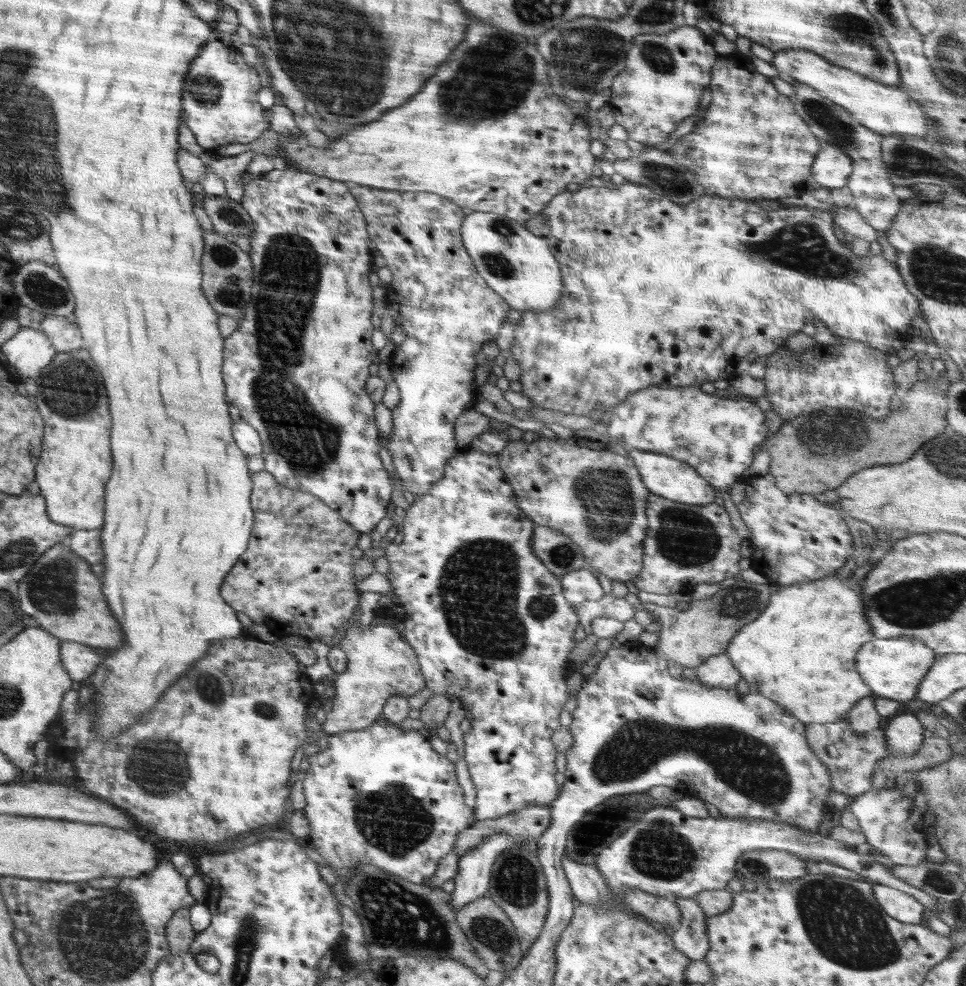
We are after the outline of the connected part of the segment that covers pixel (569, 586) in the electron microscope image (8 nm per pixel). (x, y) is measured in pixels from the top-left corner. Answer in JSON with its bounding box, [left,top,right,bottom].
[559,568,605,609]

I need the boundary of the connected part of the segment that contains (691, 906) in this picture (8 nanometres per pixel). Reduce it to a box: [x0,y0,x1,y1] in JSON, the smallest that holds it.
[670,897,710,961]

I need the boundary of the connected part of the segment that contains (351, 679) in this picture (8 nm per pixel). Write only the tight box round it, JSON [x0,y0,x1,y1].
[321,615,425,735]

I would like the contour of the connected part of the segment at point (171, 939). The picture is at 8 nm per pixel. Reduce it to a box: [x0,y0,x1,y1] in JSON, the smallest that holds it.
[165,907,196,954]

